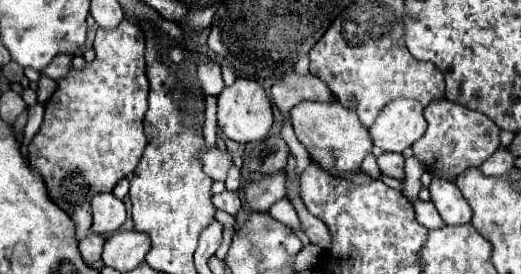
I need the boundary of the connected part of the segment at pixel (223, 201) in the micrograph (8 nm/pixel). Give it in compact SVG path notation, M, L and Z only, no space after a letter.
M228 190L214 195L213 203L218 207L218 209L228 211L230 215L236 215L236 213L238 213L238 209L240 209L240 199L236 197L236 193L234 193L234 197L232 197L232 191Z

